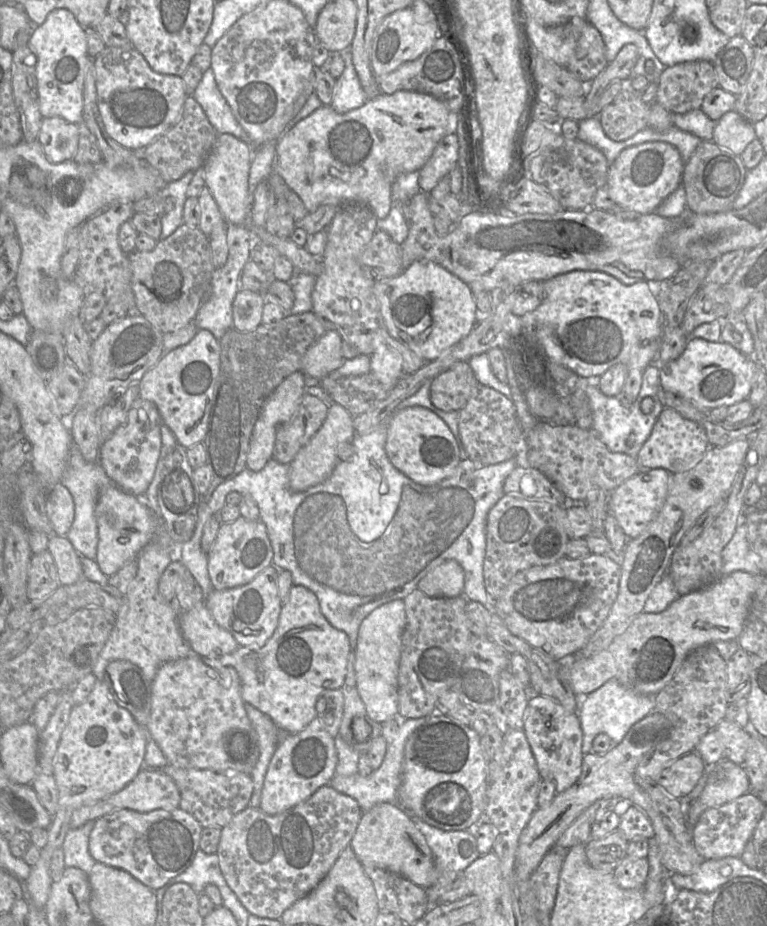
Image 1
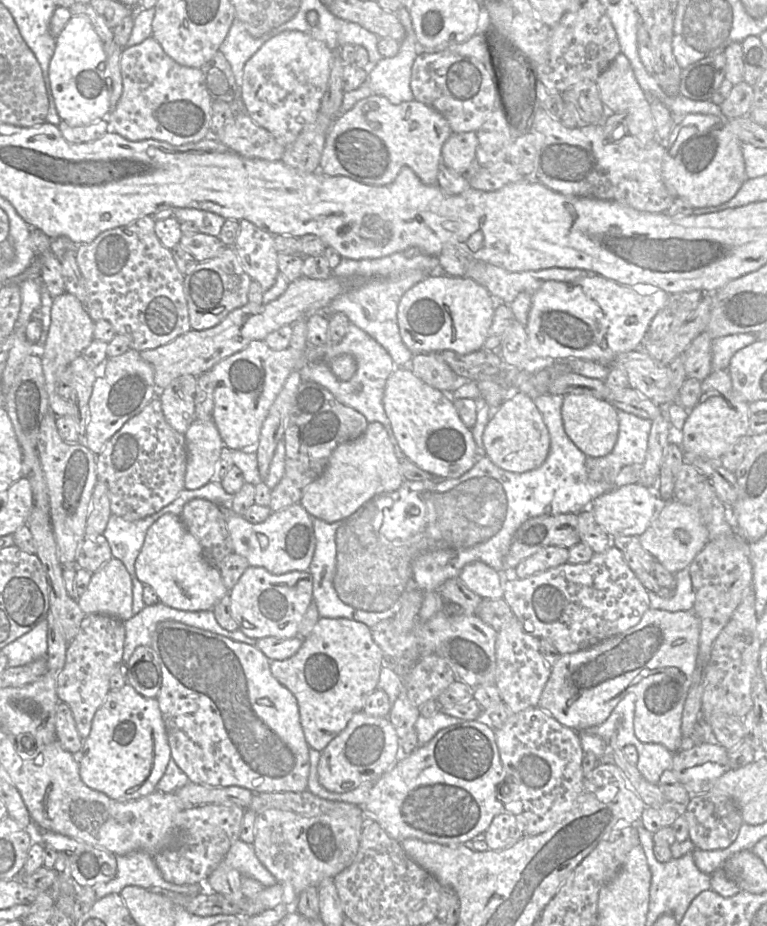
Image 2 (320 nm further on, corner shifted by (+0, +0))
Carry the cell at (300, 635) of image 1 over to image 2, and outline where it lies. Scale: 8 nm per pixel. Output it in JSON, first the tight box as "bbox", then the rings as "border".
{"bbox":[270,618,385,752],"border":[[[319,618],[300,649],[286,660],[270,660],[272,675],[296,698],[300,723],[309,748],[321,752],[347,726],[352,716],[363,709],[368,695],[378,689],[379,676],[385,665],[381,648],[365,624],[343,618]]]}

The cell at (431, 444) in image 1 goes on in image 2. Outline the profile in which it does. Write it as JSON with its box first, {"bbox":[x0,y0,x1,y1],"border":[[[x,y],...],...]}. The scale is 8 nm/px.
{"bbox":[383,367,477,479],"border":[[[396,367],[386,381],[383,406],[406,458],[436,478],[456,479],[477,460],[472,432],[462,422],[451,399],[416,377],[410,368]]]}

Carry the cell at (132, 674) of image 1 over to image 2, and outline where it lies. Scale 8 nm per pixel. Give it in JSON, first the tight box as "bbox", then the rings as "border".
{"bbox":[126,646,162,698],"border":[[[138,646],[126,666],[126,684],[145,698],[156,698],[162,682],[161,668],[151,646]]]}

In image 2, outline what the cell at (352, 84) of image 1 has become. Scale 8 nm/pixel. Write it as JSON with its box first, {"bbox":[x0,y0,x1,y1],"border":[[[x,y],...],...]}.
{"bbox":[367,6,426,105],"border":[[[402,6],[395,14],[404,26],[406,36],[399,43],[399,52],[394,57],[383,57],[375,65],[371,64],[371,68],[368,71],[367,84],[372,89],[373,94],[384,96],[392,104],[397,105],[415,99],[410,87],[412,65],[415,58],[419,54],[425,53],[426,49],[421,47],[417,41],[408,9]]]}

